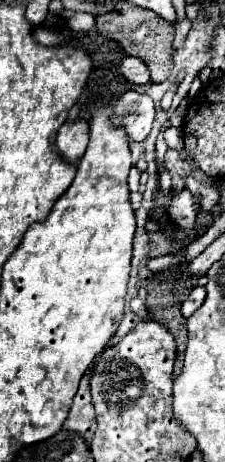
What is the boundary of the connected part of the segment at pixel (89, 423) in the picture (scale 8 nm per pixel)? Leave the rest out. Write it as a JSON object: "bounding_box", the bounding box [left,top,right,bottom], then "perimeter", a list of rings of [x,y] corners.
{"bounding_box":[62,372,96,444],"perimeter":[[[90,372],[86,376],[82,376],[82,380],[80,380],[80,388],[78,388],[78,394],[74,396],[70,416],[66,418],[62,428],[70,430],[70,432],[78,432],[84,438],[84,442],[90,444],[94,430],[96,430],[96,418],[94,418],[94,408],[92,408],[92,402],[90,402],[88,380],[90,380]]]}

